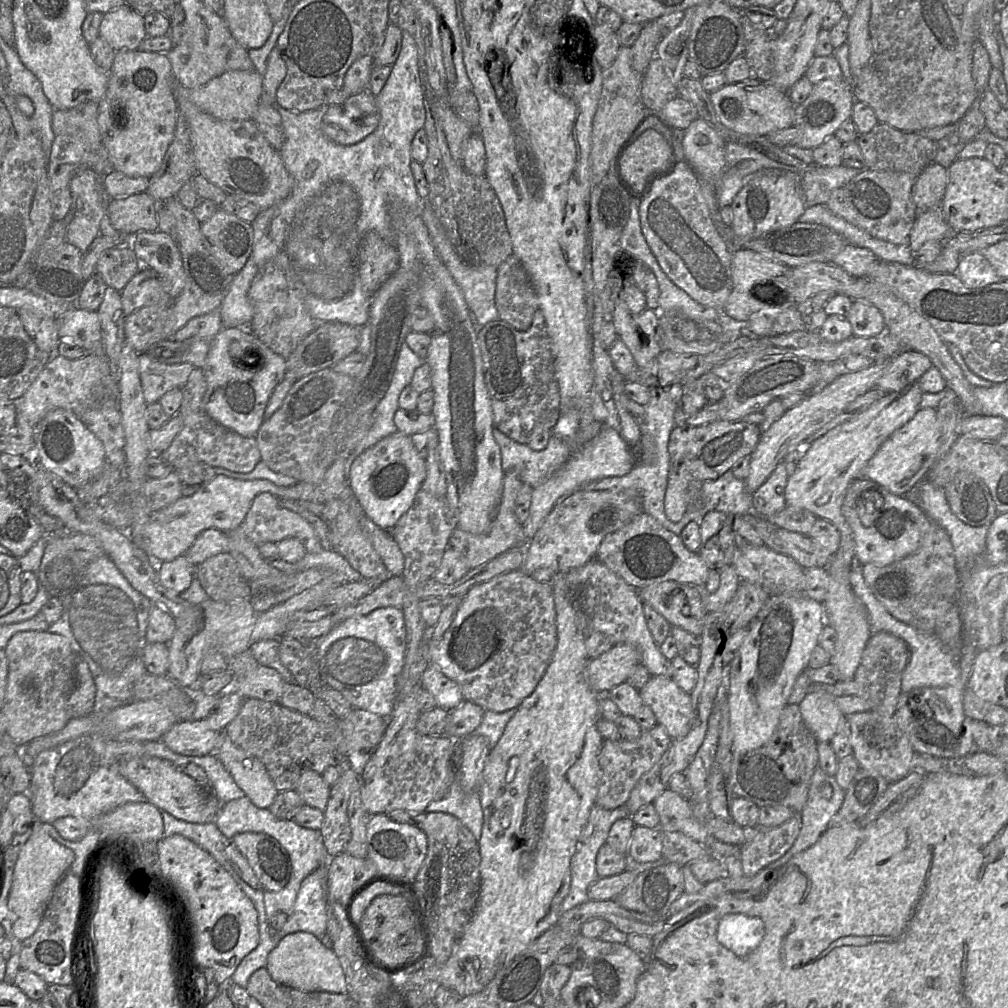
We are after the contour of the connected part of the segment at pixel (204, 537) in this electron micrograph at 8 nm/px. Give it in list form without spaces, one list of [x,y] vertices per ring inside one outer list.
[[[210,528],[204,530],[184,554],[187,560],[198,565],[219,553],[228,553],[229,538],[225,532]]]

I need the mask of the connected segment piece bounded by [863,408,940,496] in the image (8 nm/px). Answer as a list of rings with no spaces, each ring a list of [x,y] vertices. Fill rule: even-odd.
[[[920,409],[906,424],[897,429],[868,462],[863,477],[874,481],[890,493],[905,495],[923,481],[937,461],[940,424],[937,409]]]

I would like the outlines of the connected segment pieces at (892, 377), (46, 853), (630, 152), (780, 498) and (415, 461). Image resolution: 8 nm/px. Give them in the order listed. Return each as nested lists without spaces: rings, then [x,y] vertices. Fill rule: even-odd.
[[[905,349],[889,360],[884,373],[873,389],[880,389],[885,394],[900,392],[917,382],[932,366],[927,356]]]
[[[33,831],[20,850],[8,896],[8,919],[16,938],[23,941],[35,933],[56,885],[69,871],[73,861],[72,850],[58,843],[45,832]]]
[[[655,130],[632,139],[618,157],[618,176],[634,191],[641,192],[648,180],[672,163],[672,146]]]
[[[780,462],[769,478],[752,495],[752,512],[769,518],[785,506],[785,487],[788,474],[784,462]]]
[[[396,431],[353,461],[348,484],[367,517],[382,529],[391,530],[412,505],[425,477],[426,460],[418,454],[410,436]]]

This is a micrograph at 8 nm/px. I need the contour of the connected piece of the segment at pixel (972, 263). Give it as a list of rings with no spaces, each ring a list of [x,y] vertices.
[[[980,252],[964,255],[959,261],[956,276],[969,288],[983,288],[1003,280]]]

